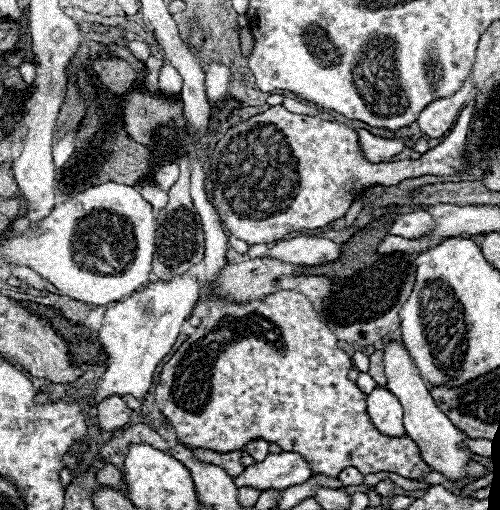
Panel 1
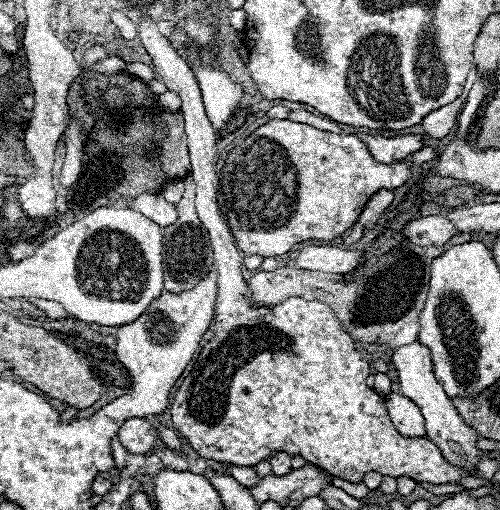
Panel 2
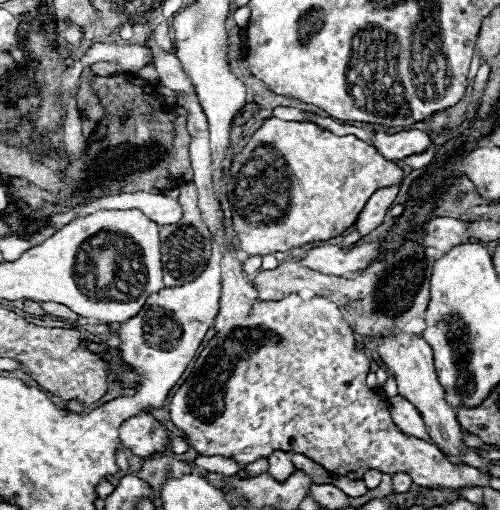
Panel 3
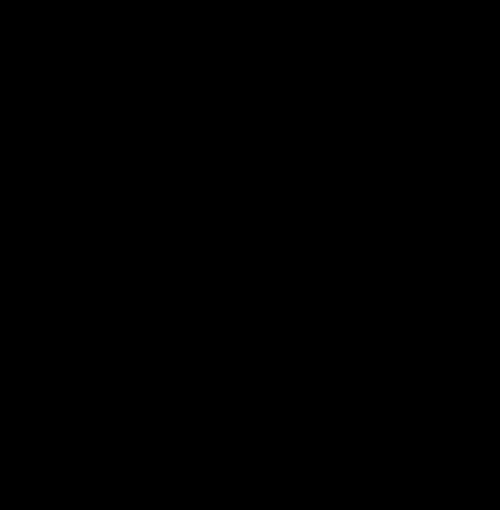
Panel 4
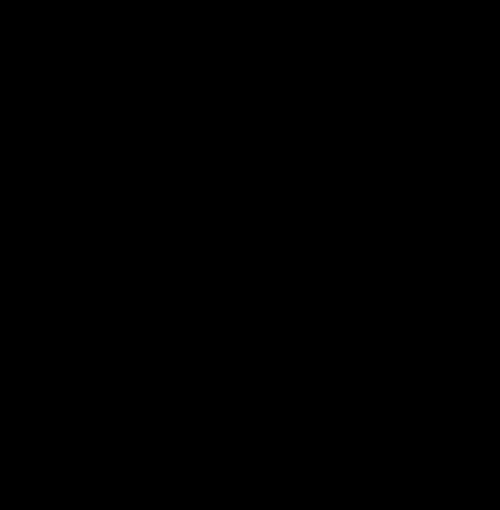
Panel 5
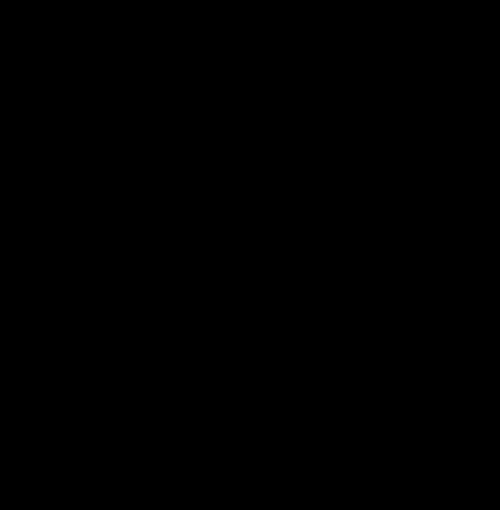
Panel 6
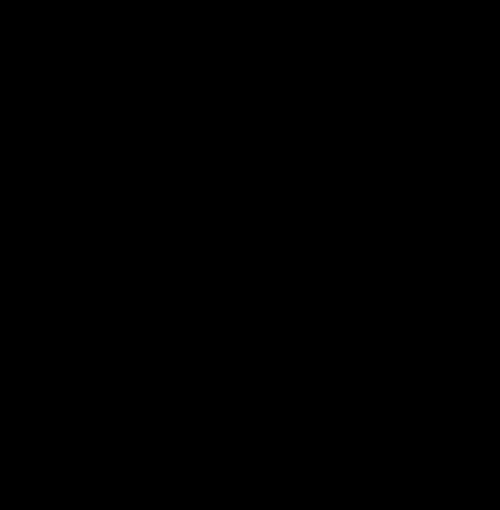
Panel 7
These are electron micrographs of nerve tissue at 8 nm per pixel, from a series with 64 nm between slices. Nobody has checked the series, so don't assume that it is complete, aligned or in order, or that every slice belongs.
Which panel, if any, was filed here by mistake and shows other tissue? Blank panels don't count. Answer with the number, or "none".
none

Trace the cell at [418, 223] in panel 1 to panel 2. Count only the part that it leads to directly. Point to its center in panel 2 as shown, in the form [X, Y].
[434, 230]

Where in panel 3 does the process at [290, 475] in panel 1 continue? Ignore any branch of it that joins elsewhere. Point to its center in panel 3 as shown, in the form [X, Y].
[284, 496]

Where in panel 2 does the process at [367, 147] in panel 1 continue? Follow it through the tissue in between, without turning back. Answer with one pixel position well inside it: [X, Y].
[387, 150]

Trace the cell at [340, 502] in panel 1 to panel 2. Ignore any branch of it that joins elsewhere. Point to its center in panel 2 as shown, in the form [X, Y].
[336, 499]

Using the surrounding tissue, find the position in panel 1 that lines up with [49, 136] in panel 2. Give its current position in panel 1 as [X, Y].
[47, 109]

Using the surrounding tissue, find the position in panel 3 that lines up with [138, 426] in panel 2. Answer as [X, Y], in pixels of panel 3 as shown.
[138, 426]

